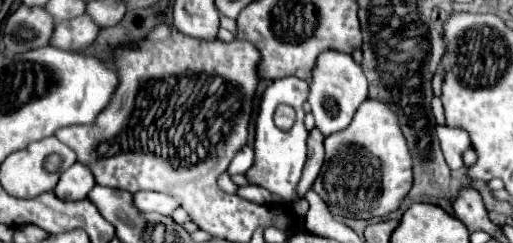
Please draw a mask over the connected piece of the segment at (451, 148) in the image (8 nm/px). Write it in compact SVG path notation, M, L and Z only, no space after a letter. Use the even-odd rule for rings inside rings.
M435 125L435 131L437 131L437 137L441 141L441 149L443 149L443 155L445 155L449 169L453 169L453 171L461 169L463 167L461 153L471 147L469 135L463 129L445 127L445 125Z

